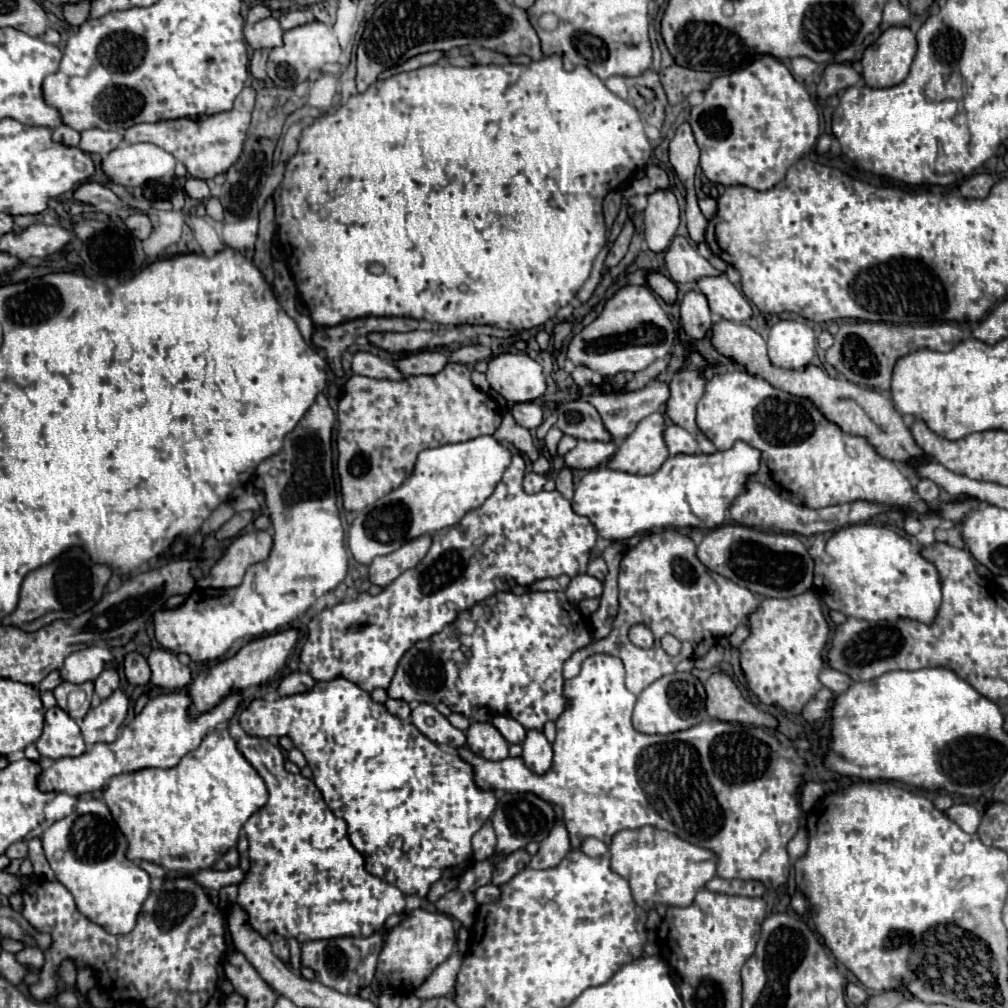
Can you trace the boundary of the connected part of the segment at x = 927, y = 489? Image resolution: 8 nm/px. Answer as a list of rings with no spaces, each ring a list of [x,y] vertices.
[[[922,478],[920,482],[918,482],[918,486],[916,486],[916,492],[918,492],[918,496],[924,500],[924,502],[934,502],[936,498],[938,498],[938,494],[940,494],[940,488],[938,488],[938,484],[936,482],[932,482],[932,480],[928,480],[928,478]]]

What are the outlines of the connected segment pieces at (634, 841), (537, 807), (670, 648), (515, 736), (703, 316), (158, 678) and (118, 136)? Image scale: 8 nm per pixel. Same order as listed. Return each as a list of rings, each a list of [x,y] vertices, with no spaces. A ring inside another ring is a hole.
[[[652,826],[616,832],[610,842],[610,860],[612,870],[628,880],[636,904],[644,910],[652,910],[656,904],[688,906],[692,904],[694,894],[716,874],[714,852],[694,846],[672,832],[664,832]],[[658,876],[666,876],[670,886],[658,888]]]
[[[504,792],[504,794],[500,794],[498,804],[496,804],[496,812],[492,814],[492,826],[498,836],[496,854],[508,856],[520,848],[526,848],[528,842],[544,840],[544,836],[548,836],[548,832],[554,828],[554,822],[556,822],[556,812],[554,812],[552,804],[538,798],[536,794],[530,794],[530,792]]]
[[[665,635],[661,639],[661,646],[662,648],[669,654],[669,655],[677,655],[681,650],[681,643],[672,635]]]
[[[490,714],[490,722],[500,730],[500,734],[510,744],[522,744],[524,742],[526,728],[518,720],[512,720],[512,716],[496,716],[496,714]]]
[[[690,290],[682,302],[680,302],[680,318],[682,318],[682,328],[690,338],[702,338],[708,328],[712,326],[710,320],[710,308],[708,308],[708,300],[702,292],[698,290]]]
[[[164,648],[152,650],[148,654],[148,664],[150,664],[150,670],[152,670],[150,682],[164,691],[182,690],[192,680],[190,668],[180,664],[176,654],[172,654],[170,650],[164,650]]]
[[[92,128],[92,130],[84,130],[82,132],[82,140],[80,140],[80,148],[88,154],[108,154],[114,148],[118,148],[122,144],[124,136],[122,132],[108,132],[108,130],[100,130],[100,128]]]

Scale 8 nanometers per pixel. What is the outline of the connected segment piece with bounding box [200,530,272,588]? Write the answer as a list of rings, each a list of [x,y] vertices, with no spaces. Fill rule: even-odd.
[[[258,530],[238,536],[224,552],[224,556],[210,568],[210,574],[200,580],[202,588],[234,588],[242,582],[250,564],[262,562],[272,548],[272,534]]]

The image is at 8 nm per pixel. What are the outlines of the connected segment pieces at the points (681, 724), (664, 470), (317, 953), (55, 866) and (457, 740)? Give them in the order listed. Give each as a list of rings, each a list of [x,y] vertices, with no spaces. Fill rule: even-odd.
[[[674,672],[658,678],[638,696],[634,714],[632,714],[632,724],[642,734],[672,734],[680,730],[688,730],[710,718],[706,712],[704,700],[706,700],[704,686],[694,674]]]
[[[738,440],[732,448],[716,450],[712,454],[670,456],[662,464],[662,468],[650,476],[628,474],[628,472],[618,472],[610,468],[590,470],[576,486],[572,508],[576,514],[590,518],[598,534],[608,540],[626,540],[626,538],[632,538],[636,532],[652,530],[652,528],[672,528],[672,526],[674,528],[694,526],[694,528],[708,528],[708,530],[718,528],[726,518],[726,510],[746,490],[748,478],[758,472],[760,456],[762,454],[758,448],[752,448],[746,442]]]
[[[382,928],[368,938],[330,938],[330,940],[312,940],[302,944],[302,966],[312,968],[316,980],[342,994],[358,994],[362,988],[370,986],[376,970],[376,960],[384,944],[388,930]]]
[[[102,800],[80,802],[78,808],[54,822],[42,836],[46,860],[60,884],[74,896],[78,910],[110,934],[128,934],[150,894],[150,876],[126,860],[126,838]]]
[[[418,704],[412,710],[412,724],[416,724],[416,728],[420,728],[420,732],[424,732],[424,736],[436,744],[448,744],[454,748],[466,744],[464,732],[454,728],[432,704]]]

